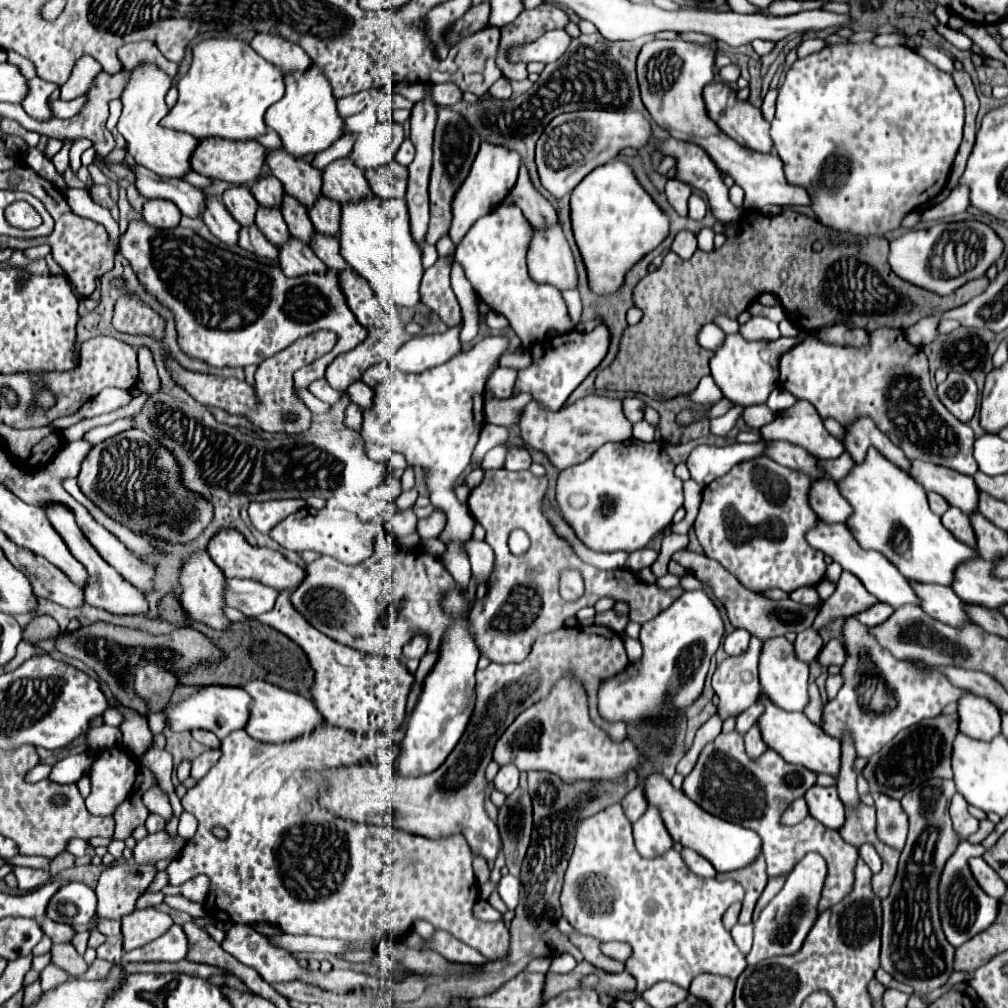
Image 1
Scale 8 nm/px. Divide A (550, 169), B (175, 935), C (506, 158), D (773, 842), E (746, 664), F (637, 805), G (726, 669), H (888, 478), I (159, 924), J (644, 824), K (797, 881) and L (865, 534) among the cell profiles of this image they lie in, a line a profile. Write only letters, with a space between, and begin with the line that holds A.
A
B
C
D
E G
F
H L
I
J
K

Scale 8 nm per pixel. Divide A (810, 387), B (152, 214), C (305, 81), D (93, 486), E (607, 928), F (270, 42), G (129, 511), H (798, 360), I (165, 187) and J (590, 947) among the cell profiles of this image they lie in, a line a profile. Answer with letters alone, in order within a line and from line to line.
A H
B
C
D G
E
F
I
J

